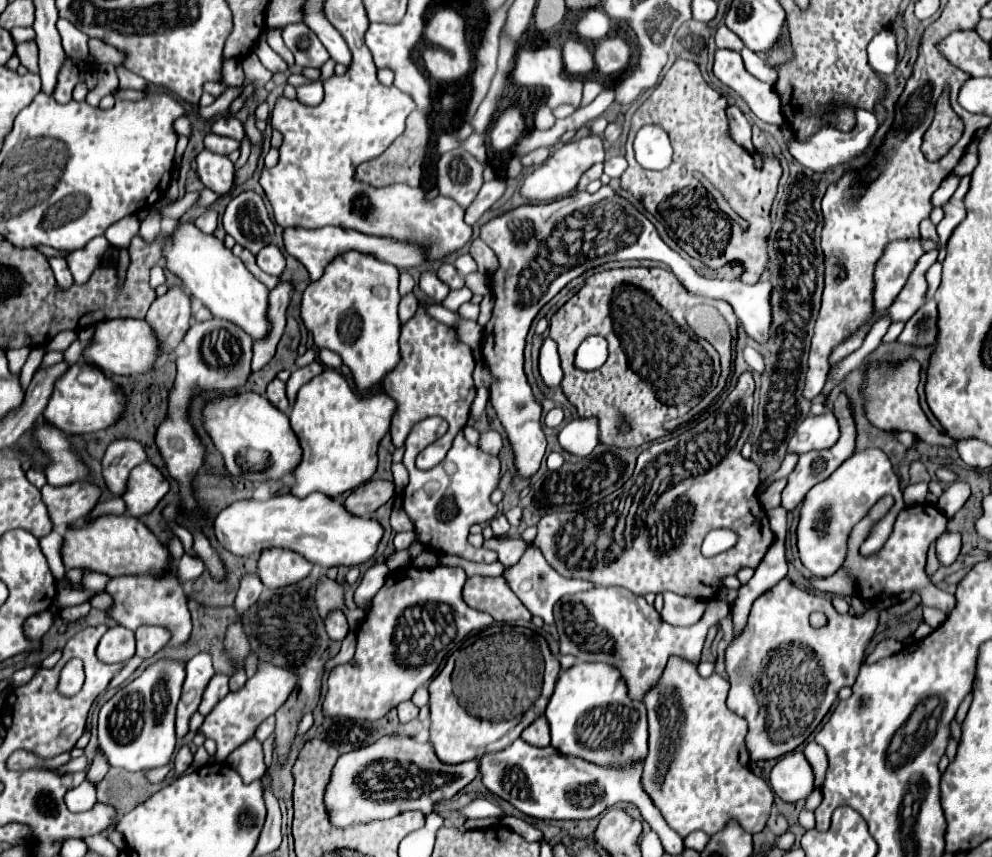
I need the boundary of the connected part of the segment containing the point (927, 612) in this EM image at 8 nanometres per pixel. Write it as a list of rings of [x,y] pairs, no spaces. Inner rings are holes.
[[[924,607],[924,621],[936,629],[938,623],[942,623],[946,619],[946,613],[942,609],[936,609],[936,607]]]

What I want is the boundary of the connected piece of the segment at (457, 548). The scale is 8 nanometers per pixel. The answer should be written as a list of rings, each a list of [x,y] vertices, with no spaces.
[[[429,417],[422,423],[416,423],[406,439],[406,453],[402,463],[410,473],[410,483],[404,489],[402,505],[414,523],[414,543],[432,547],[434,551],[444,555],[458,555],[478,563],[494,563],[498,561],[498,553],[490,549],[472,547],[468,543],[468,529],[474,523],[490,521],[498,511],[498,507],[490,501],[490,495],[500,485],[500,457],[480,451],[476,445],[470,445],[462,433],[458,433],[450,451],[446,453],[446,459],[442,459],[438,467],[432,467],[430,471],[420,471],[414,465],[416,455],[426,449],[430,441],[442,437],[447,430],[448,424],[444,419]]]

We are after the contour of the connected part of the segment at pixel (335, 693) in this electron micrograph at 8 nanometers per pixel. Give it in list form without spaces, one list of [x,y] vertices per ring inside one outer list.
[[[404,567],[396,569],[386,577],[382,589],[374,595],[370,613],[358,629],[356,643],[356,665],[338,665],[328,675],[328,693],[322,703],[324,717],[346,717],[346,719],[364,719],[378,721],[398,703],[408,701],[418,687],[428,683],[444,657],[470,633],[478,629],[486,629],[494,623],[494,619],[482,611],[468,607],[462,599],[462,587],[466,585],[466,571],[462,567],[434,567],[434,569],[418,569]]]

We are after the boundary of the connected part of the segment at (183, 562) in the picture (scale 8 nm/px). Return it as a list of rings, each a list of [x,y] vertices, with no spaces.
[[[184,553],[178,563],[176,575],[178,575],[180,583],[186,583],[186,581],[194,581],[196,577],[200,577],[204,569],[206,569],[206,563],[202,557],[192,557],[192,555]]]

